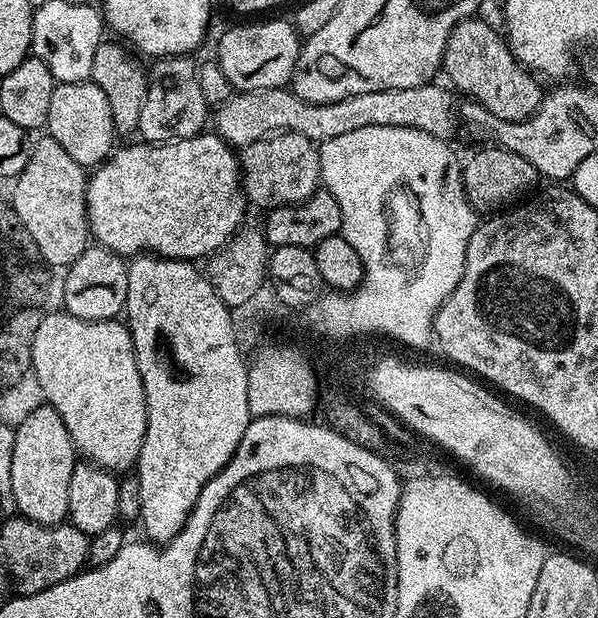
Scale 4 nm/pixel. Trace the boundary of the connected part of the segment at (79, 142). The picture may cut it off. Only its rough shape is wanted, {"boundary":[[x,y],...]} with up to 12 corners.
{"boundary":[[93,80],[57,83],[45,129],[76,164],[116,146],[111,95]]}

